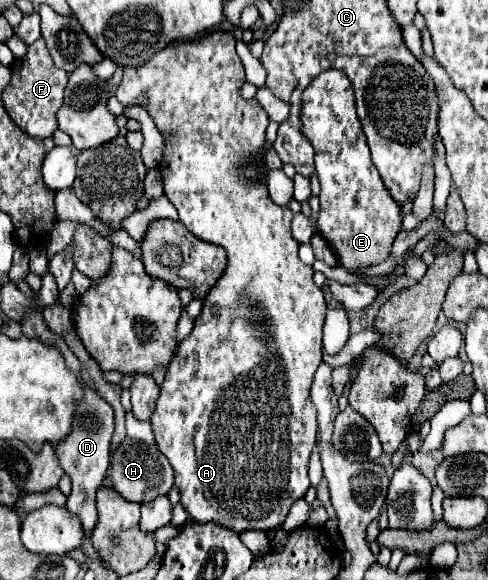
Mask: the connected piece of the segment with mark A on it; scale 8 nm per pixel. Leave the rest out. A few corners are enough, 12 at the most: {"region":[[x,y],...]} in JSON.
{"region":[[230,32],[126,68],[228,266],[152,430],[194,522],[310,488],[326,300]]}

